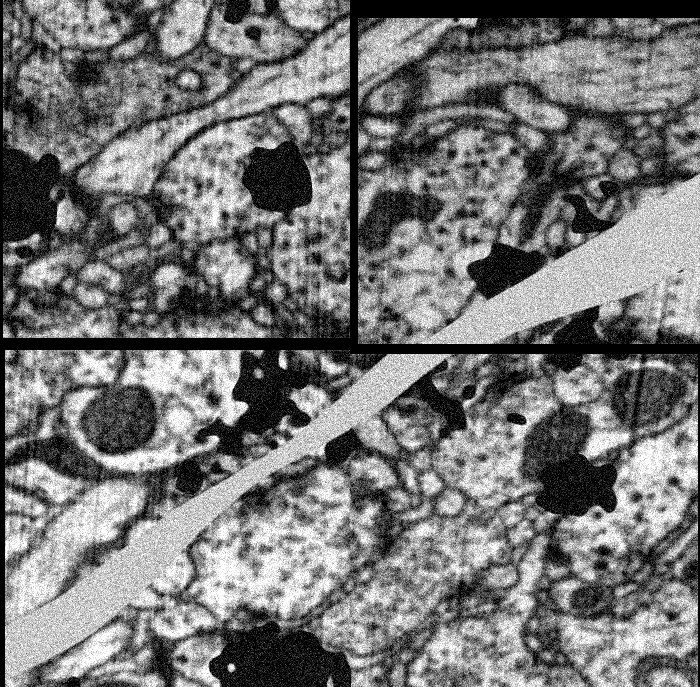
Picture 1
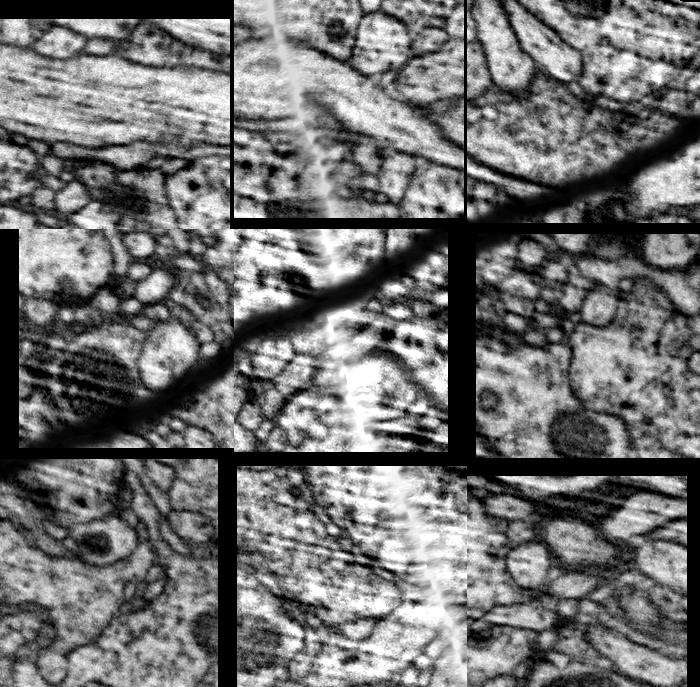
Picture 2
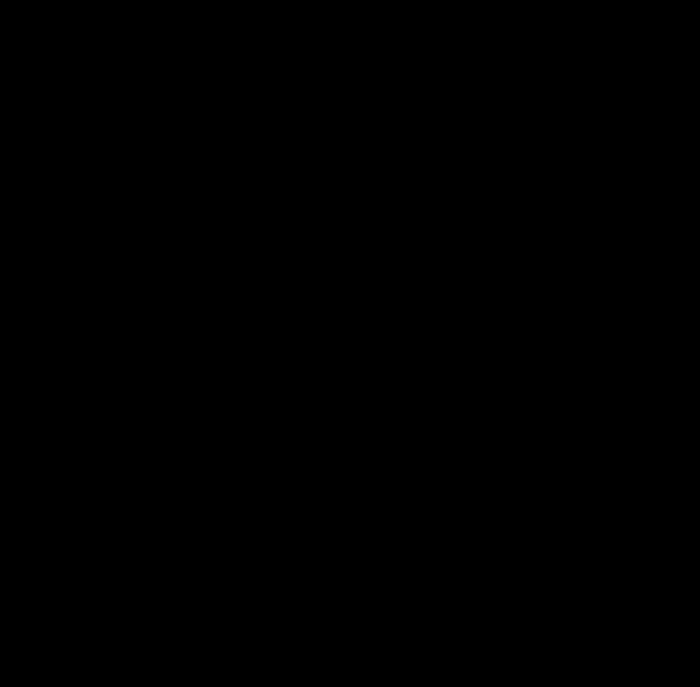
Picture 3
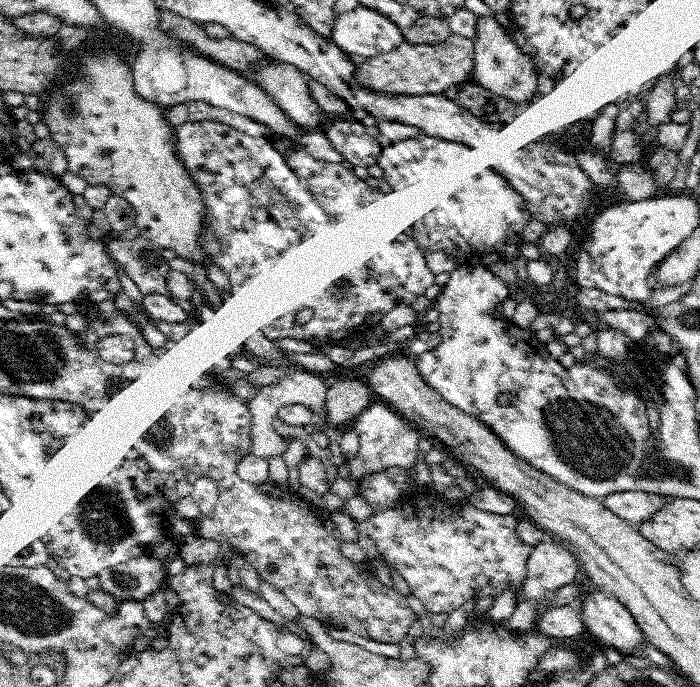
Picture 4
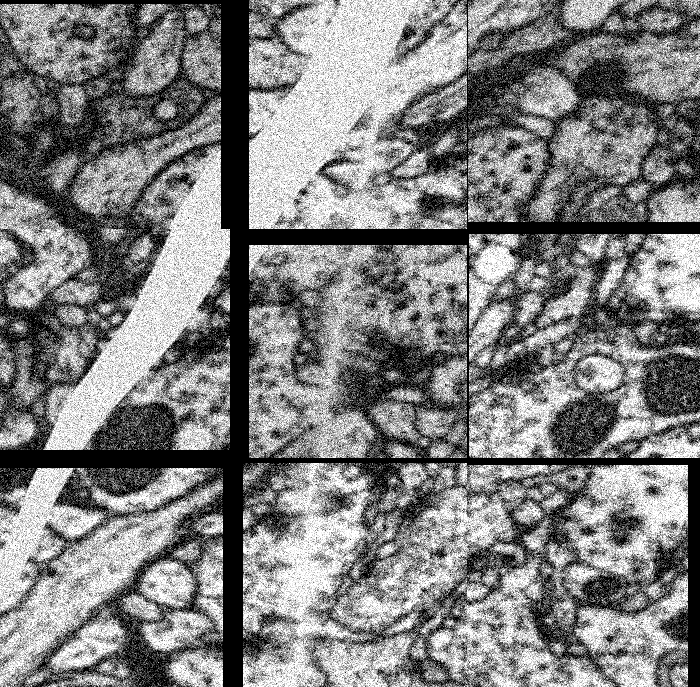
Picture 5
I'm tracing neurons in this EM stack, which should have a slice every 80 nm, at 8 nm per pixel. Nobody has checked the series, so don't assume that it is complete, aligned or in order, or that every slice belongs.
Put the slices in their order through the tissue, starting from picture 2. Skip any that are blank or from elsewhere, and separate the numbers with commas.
2, 1, 5, 4

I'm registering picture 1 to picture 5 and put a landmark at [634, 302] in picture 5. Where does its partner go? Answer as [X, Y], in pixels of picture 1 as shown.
[626, 331]

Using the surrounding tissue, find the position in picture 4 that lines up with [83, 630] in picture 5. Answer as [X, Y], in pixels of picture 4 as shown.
[627, 618]

